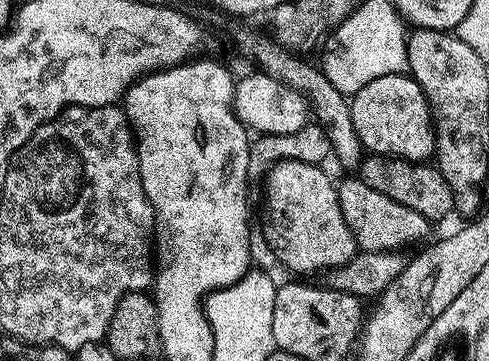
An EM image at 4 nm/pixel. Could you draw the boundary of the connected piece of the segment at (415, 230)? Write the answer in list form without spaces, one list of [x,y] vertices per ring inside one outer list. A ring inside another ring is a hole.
[[[358,177],[340,182],[338,189],[339,204],[341,211],[345,213],[345,221],[355,234],[356,244],[363,251],[398,252],[403,249],[399,247],[407,247],[410,243],[422,244],[422,239],[431,231],[432,224],[424,215],[385,197],[385,193],[377,193],[377,189],[365,185]]]

